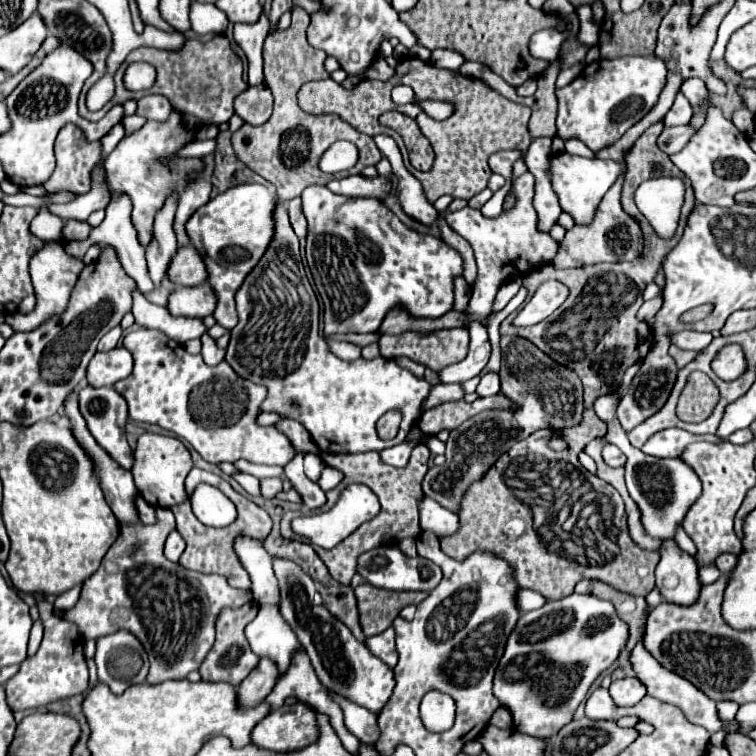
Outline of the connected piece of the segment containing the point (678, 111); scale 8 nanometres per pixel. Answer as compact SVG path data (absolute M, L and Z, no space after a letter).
M679 92L677 98L675 98L675 104L673 104L671 110L667 112L667 116L663 118L665 128L667 128L667 126L677 126L677 124L679 124L679 126L687 124L687 122L691 120L691 114L693 114L693 108L691 108L689 100Z

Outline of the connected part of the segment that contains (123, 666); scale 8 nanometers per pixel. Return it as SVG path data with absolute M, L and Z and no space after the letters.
M127 630L97 638L95 662L99 680L105 682L113 694L123 694L131 684L145 682L149 668L141 642Z

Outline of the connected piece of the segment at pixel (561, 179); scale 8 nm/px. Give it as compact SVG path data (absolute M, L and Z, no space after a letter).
M559 154L551 158L547 172L551 178L551 186L559 198L561 210L571 214L575 224L587 226L589 222L593 222L593 212L597 210L609 186L613 186L613 182L617 182L617 178L621 176L621 166L617 166L617 162L611 162L611 160Z

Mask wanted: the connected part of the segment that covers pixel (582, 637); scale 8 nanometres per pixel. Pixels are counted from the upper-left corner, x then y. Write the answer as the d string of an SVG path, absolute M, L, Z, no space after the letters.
M571 594L563 600L545 602L539 610L521 614L517 626L509 634L505 652L495 670L493 694L501 706L511 712L515 730L537 738L551 738L573 718L573 712L585 698L589 686L615 662L625 640L627 624L619 620L613 604L607 600L589 594Z

